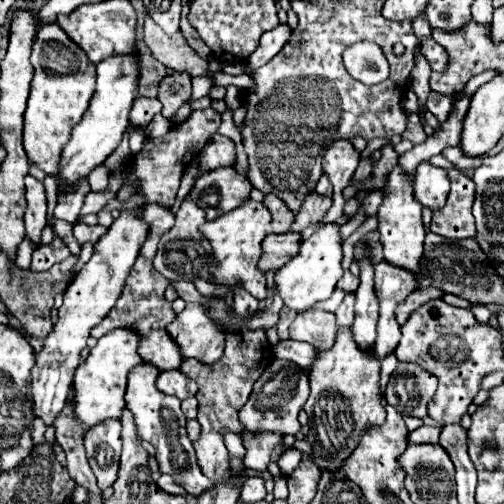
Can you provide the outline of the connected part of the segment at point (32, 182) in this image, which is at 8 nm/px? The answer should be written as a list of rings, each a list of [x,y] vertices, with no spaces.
[[[25,178],[27,186],[27,208],[25,208],[25,238],[31,244],[41,244],[41,230],[47,226],[47,198],[45,188],[35,178]]]

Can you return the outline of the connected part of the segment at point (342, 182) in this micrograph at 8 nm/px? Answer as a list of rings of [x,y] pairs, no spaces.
[[[335,140],[329,150],[323,156],[323,172],[329,176],[333,184],[333,205],[331,212],[323,218],[321,224],[331,224],[337,222],[343,215],[343,206],[345,199],[342,196],[342,190],[351,182],[355,168],[359,164],[361,154],[353,148],[349,140]]]

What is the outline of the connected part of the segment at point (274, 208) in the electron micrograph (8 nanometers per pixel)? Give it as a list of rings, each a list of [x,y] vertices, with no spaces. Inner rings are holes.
[[[267,194],[265,200],[263,200],[265,208],[271,212],[273,220],[271,220],[271,230],[275,234],[283,234],[283,232],[289,232],[291,230],[291,224],[295,220],[295,214],[289,212],[289,208],[283,204],[283,200],[279,200],[277,196],[273,194]]]

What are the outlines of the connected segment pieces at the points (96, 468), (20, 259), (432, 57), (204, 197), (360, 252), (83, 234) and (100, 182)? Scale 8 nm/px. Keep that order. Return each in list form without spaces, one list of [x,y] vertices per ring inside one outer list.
[[[107,420],[85,434],[89,464],[97,476],[99,488],[109,488],[117,480],[121,456],[121,422]]]
[[[25,240],[19,246],[19,254],[17,254],[17,266],[21,270],[29,270],[32,259],[32,253],[35,248],[29,248],[29,244],[25,244]]]
[[[425,38],[421,42],[421,52],[427,58],[427,62],[431,64],[433,72],[445,72],[449,58],[445,56],[445,48],[441,48],[441,44],[437,44],[433,38]]]
[[[217,168],[195,182],[189,198],[207,212],[207,220],[215,220],[249,200],[249,192],[251,184],[243,174],[233,168]]]
[[[373,230],[367,236],[363,236],[357,246],[355,246],[355,262],[359,258],[369,258],[373,260],[373,264],[383,260],[383,252],[381,252],[381,242],[379,242],[379,232]]]
[[[77,222],[77,224],[73,226],[73,234],[75,234],[75,238],[77,238],[81,244],[85,244],[85,242],[97,242],[105,232],[107,232],[107,228],[105,228],[105,226],[99,226],[99,224],[87,226],[87,224]]]
[[[97,168],[97,172],[93,172],[93,176],[89,176],[89,186],[91,186],[91,190],[103,192],[103,190],[107,188],[109,176],[111,176],[111,170],[109,170],[109,168]]]

